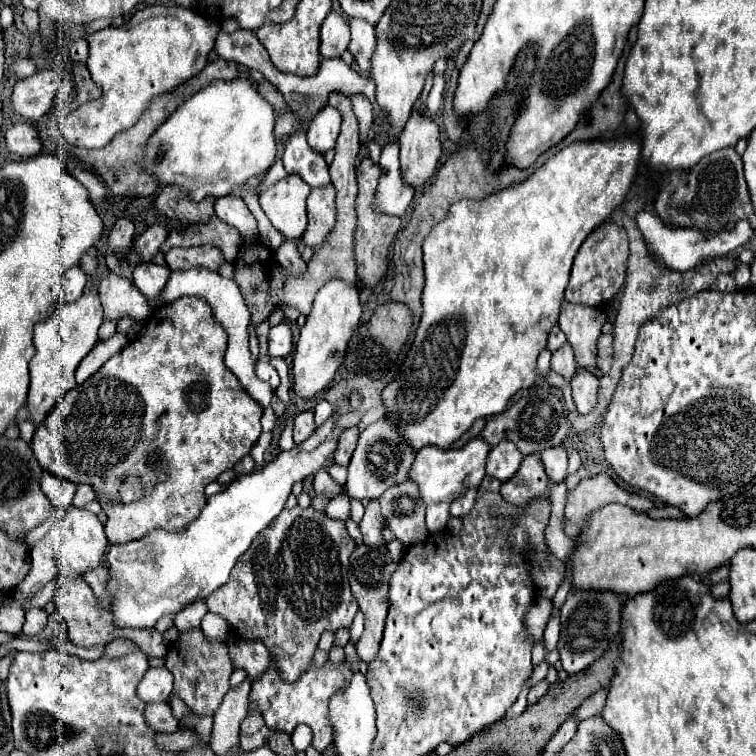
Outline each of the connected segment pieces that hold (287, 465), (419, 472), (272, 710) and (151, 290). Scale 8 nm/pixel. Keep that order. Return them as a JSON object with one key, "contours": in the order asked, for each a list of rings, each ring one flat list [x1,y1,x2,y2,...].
{"contours":[[[342,399,336,407,330,419,322,423,304,443,294,445,290,451,282,451,276,459,266,463,262,469,256,469,246,475,238,475,230,485,224,487,224,491,208,497,206,507,202,509,200,517,188,525,182,531,166,533,166,531,154,531,144,539,130,541,124,545,110,545,106,551,106,567,110,569,110,583,108,593,112,599,112,615,114,623,118,627,154,627,156,621,166,613,178,613,186,605,194,603,196,599,206,599,214,589,224,585,228,581,228,575,238,561,238,557,252,545,254,537,268,527,270,521,278,517,278,513,284,509,284,503,294,487,294,483,302,483,306,477,314,475,318,469,326,465,326,461,334,455,338,447,338,431,336,421,338,417,346,415,350,411,348,399]],[[482,435,468,441,462,449,436,449,434,445,428,445,418,451,416,461,410,469,410,479,418,483,420,497,428,507,428,531,438,533,448,527,450,519,450,503,460,497,460,493,466,493,470,487,478,487,486,475,486,457,488,457,490,445,484,441]],[[270,659,268,673,264,675,266,677,260,677,260,681,252,683,252,691,250,691,250,701,258,705,264,717,264,723,274,731,284,731,284,733,292,733,300,723,308,725,314,733,312,747,322,753,332,743,332,723,328,713,328,701,332,693,336,693,338,689,344,689,344,685,348,685,348,681,352,679,350,663,348,661,324,663,322,667,318,667,312,661,312,665,308,665,308,671,304,671,294,683,288,683,280,677,280,671,276,671,276,661]],[[138,263,134,269,134,285,140,289,140,293,144,293,146,297,154,299,160,295,160,291,164,289,168,277,170,277,170,269,166,265,156,265,156,263]]]}

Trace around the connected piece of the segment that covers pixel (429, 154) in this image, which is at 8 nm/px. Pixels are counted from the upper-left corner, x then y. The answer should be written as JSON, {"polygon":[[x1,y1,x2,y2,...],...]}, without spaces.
{"polygon":[[412,113,400,135,400,169,412,187,422,187,434,173,440,149,440,131,422,113]]}

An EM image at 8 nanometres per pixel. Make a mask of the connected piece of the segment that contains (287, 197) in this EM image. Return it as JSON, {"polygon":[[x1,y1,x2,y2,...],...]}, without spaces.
{"polygon":[[288,175,286,179,278,181,260,195,260,205,264,213,286,239,302,237,308,225,306,217,308,195,310,187,298,175]]}

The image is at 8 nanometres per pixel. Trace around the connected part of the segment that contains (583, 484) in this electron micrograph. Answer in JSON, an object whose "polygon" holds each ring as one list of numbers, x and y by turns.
{"polygon":[[598,473,596,477,582,479,572,491,568,491,568,501,564,507,564,533,574,539,582,529,586,515,608,503,622,503,636,511,654,509,654,503,650,499,628,493,618,487,610,475]]}

